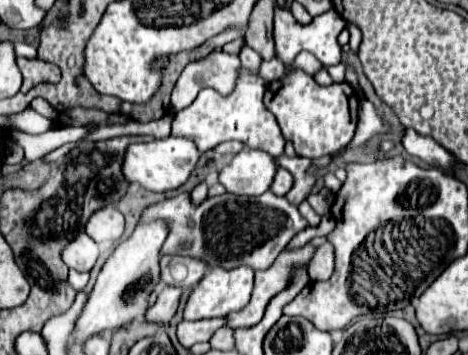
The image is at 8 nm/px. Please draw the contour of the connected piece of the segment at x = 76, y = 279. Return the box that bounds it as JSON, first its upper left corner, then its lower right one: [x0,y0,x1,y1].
[68,271,88,291]

